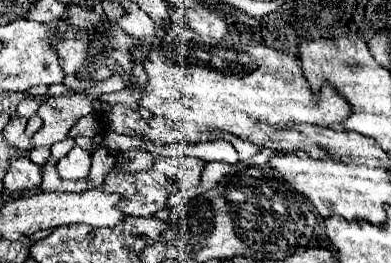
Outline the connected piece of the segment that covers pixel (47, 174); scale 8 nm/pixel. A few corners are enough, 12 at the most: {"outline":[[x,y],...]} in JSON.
{"outline":[[54,165],[42,171],[42,191],[86,191],[88,179],[64,181]]}

